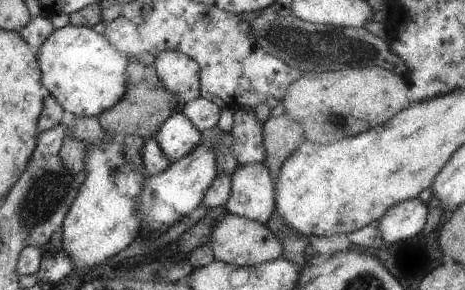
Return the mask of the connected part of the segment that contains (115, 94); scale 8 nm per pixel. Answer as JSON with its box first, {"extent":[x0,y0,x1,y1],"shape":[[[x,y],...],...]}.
{"extent":[36,25,129,117],"shape":[[[66,25],[56,29],[49,35],[49,39],[41,45],[36,52],[37,61],[41,70],[41,83],[50,95],[59,102],[65,111],[74,113],[76,117],[98,117],[105,110],[117,105],[125,91],[127,91],[127,67],[129,67],[129,55],[119,51],[103,34],[99,34],[93,28]]]}

